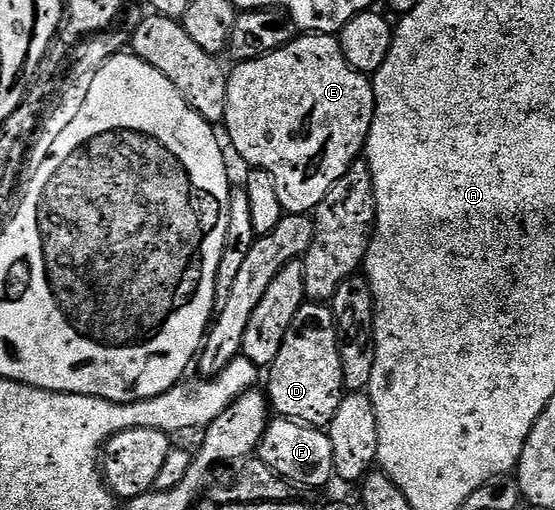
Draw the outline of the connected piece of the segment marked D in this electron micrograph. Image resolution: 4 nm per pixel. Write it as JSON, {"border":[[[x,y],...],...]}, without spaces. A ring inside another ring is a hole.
{"border":[[[306,301],[294,319],[294,326],[288,329],[284,341],[280,345],[280,353],[271,361],[264,386],[264,394],[275,416],[290,419],[294,423],[307,423],[309,427],[329,428],[332,417],[336,417],[336,409],[340,409],[340,401],[344,394],[342,385],[342,366],[340,365],[340,349],[338,333],[334,326],[334,312],[322,301]]]}

